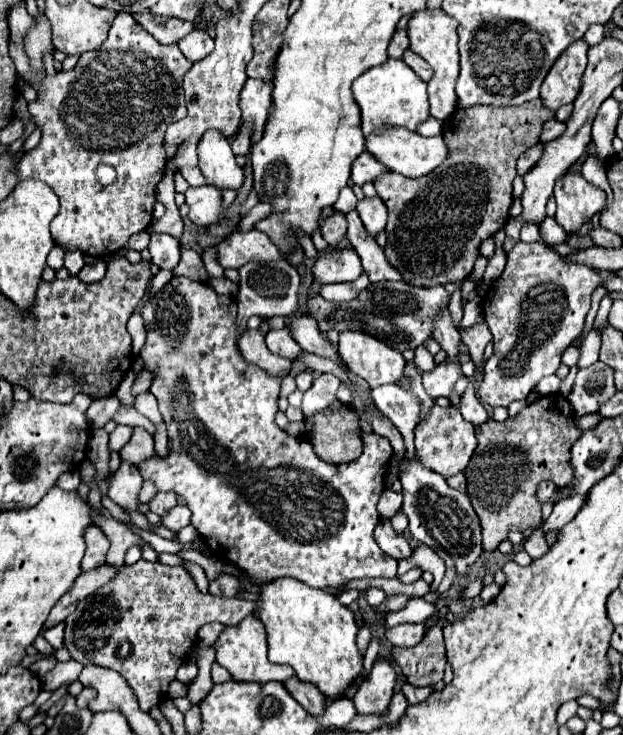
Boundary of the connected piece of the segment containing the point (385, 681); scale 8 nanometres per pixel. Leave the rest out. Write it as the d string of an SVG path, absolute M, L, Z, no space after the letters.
M376 660L366 682L362 682L352 698L358 714L384 716L388 712L396 684L396 670L390 660Z

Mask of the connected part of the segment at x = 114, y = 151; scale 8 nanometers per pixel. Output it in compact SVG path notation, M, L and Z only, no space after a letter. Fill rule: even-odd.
M24 2L18 4L18 6L14 6L14 8L8 12L8 24L10 24L10 58L14 60L18 74L20 74L26 82L36 82L36 84L38 84L38 88L36 88L38 98L36 98L34 102L28 104L28 112L30 112L32 122L38 124L38 126L42 128L40 144L38 144L34 150L26 152L26 154L22 156L22 160L18 162L18 170L16 170L18 182L20 182L20 180L28 180L28 178L42 180L42 182L46 182L46 184L54 190L54 194L60 198L60 212L58 212L58 216L52 220L52 238L54 238L54 244L56 244L56 246L64 248L66 252L80 250L80 252L84 252L86 256L92 256L92 258L112 256L114 252L118 252L118 250L122 250L122 248L126 246L126 242L128 242L128 238L130 238L132 234L146 230L146 228L150 226L150 222L152 222L152 208L154 208L154 204L156 204L156 186L158 186L158 182L162 180L164 168L166 168L166 154L164 154L164 148L162 148L162 144L164 144L164 134L166 134L166 128L168 128L170 124L174 124L174 122L178 122L178 120L182 120L182 118L186 116L182 78L184 78L184 74L192 68L192 62L186 60L186 58L182 56L182 52L180 52L178 46L164 46L164 44L158 44L158 40L154 40L154 36L150 36L150 34L132 18L132 14L120 12L120 14L116 16L116 20L114 20L110 32L108 32L106 42L104 42L98 50L92 50L92 52L82 54L74 70L70 70L70 72L56 72L56 74L52 74L52 76L46 74L44 78L38 80L38 78L34 76L34 70L32 70L30 64L28 64L28 56L26 56L26 50L24 50L24 36L26 36L26 32L34 26L32 16L26 12L26 4L24 4ZM98 164L110 164L110 166L114 166L114 170L116 170L116 180L114 180L108 188L102 186L102 184L98 182L98 178L96 178L96 166L98 166Z

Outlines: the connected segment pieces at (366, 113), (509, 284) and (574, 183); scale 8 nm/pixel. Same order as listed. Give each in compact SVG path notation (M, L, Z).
M388 58L384 64L370 68L354 80L352 92L362 112L364 136L370 136L372 132L382 132L382 128L388 126L404 126L408 130L416 130L418 124L422 124L430 116L426 82L418 78L402 60Z
M544 240L536 244L518 242L510 250L508 264L494 284L492 302L484 308L484 320L494 336L494 354L486 362L486 374L478 390L480 400L490 406L510 406L514 400L526 400L540 378L554 374L560 366L562 352L572 344L574 338L580 336L584 328L590 298L598 286L602 286L602 278L594 268L564 262L564 258L552 252Z
M568 172L558 180L554 198L558 204L554 218L566 234L576 234L582 224L592 220L592 216L606 206L604 190L586 182L580 172Z

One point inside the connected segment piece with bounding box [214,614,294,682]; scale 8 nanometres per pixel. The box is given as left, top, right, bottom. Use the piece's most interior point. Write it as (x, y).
(242, 650)

